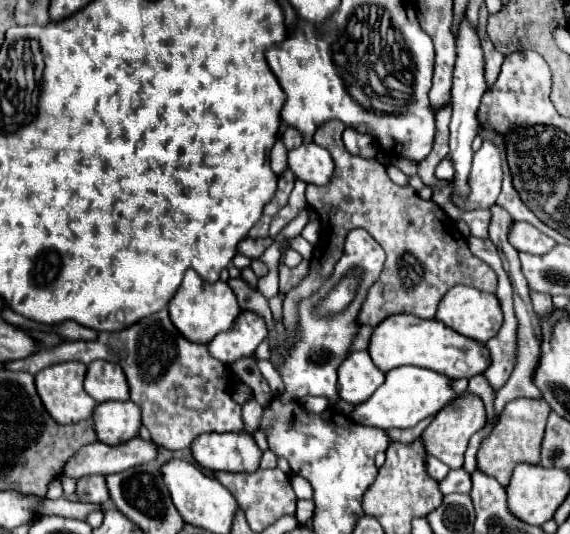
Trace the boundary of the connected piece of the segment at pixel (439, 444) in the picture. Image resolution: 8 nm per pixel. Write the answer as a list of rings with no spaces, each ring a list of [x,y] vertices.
[[[466,394],[466,400],[462,400],[462,408],[458,408],[458,412],[438,412],[438,416],[434,416],[434,420],[422,432],[420,438],[424,440],[424,450],[430,456],[442,460],[448,468],[462,468],[468,440],[472,434],[482,430],[484,424],[486,424],[486,410],[482,400],[478,400],[478,396]]]

